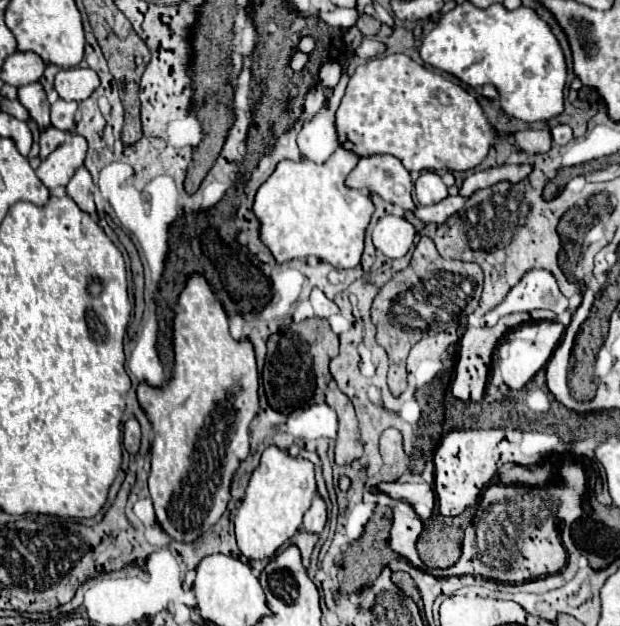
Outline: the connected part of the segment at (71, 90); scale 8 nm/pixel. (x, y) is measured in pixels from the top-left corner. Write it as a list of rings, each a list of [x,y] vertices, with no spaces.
[[[78,66],[60,70],[54,80],[54,88],[60,94],[60,98],[74,100],[74,102],[86,100],[98,88],[98,84],[100,84],[100,80],[94,70],[78,68]]]

